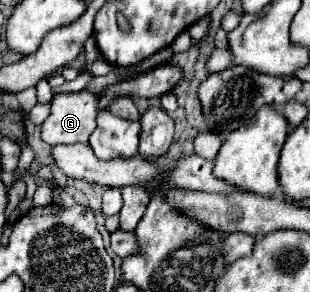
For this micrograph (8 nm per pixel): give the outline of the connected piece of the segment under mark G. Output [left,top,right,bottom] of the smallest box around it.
[42,90,100,144]

